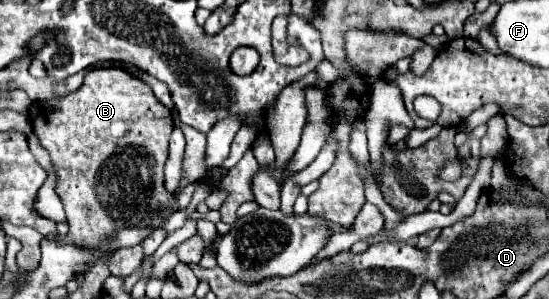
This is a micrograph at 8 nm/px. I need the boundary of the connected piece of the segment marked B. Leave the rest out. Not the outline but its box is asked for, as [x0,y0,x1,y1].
[30,70,174,246]

